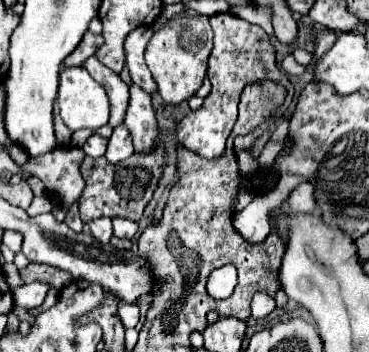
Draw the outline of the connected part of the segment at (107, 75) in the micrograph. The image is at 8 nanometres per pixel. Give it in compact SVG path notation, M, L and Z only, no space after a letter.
M95 55L89 57L83 67L89 71L89 75L101 83L107 91L107 97L111 101L111 119L109 125L117 127L123 125L123 117L125 117L125 107L129 101L129 85L121 81L121 77L117 73L113 73L109 67L105 67Z

